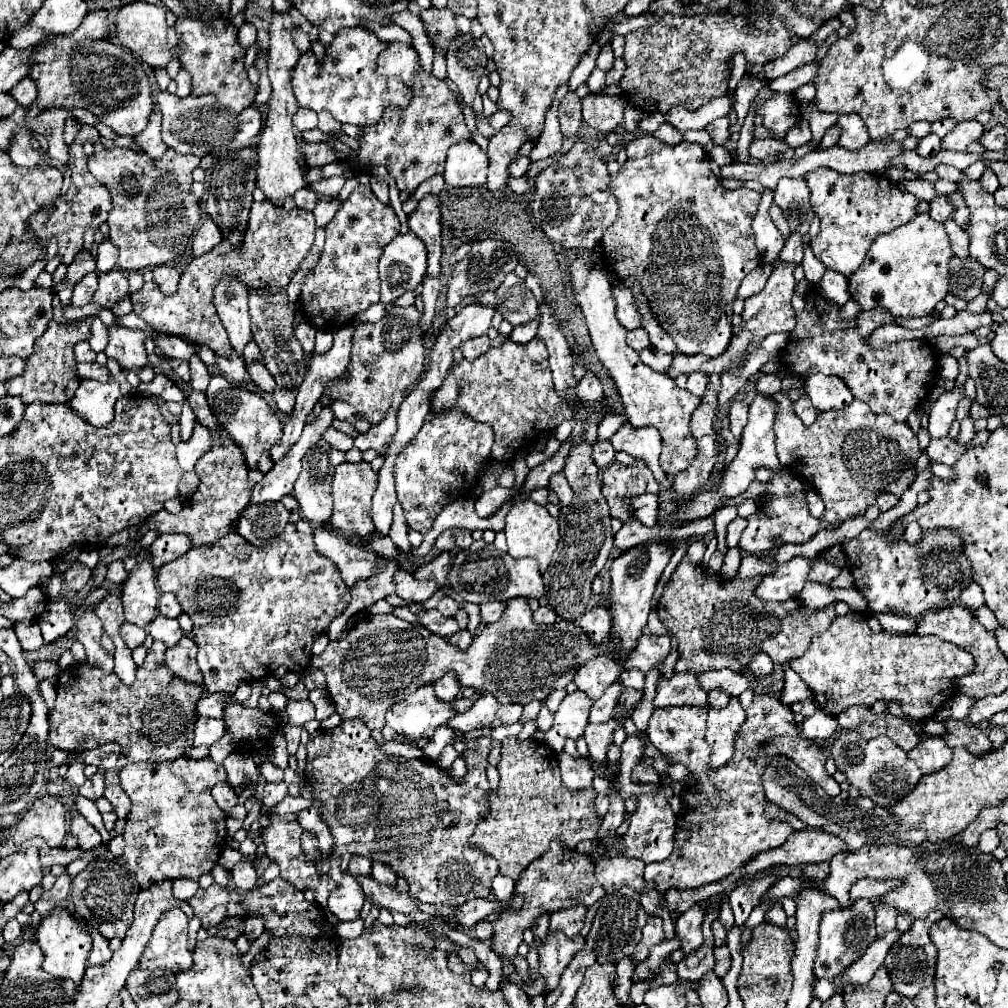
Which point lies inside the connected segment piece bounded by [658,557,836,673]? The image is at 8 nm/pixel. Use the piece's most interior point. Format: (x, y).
(718, 623)

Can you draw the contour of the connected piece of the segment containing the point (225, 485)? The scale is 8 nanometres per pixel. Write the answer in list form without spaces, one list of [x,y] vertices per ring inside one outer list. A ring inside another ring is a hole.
[[[212,435],[210,451],[204,453],[196,461],[194,471],[196,471],[200,483],[198,483],[196,493],[192,495],[192,501],[188,499],[186,505],[182,507],[182,511],[176,515],[170,515],[168,511],[158,511],[150,517],[150,529],[156,529],[158,533],[190,535],[192,547],[210,545],[210,543],[226,537],[226,533],[232,531],[232,523],[240,517],[240,513],[248,505],[250,491],[252,491],[252,485],[248,483],[250,469],[246,467],[242,449],[228,435],[224,435],[222,439],[216,439]]]

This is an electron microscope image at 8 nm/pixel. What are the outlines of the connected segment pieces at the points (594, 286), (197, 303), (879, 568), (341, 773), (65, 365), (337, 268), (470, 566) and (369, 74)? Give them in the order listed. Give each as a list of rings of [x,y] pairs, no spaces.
[[[584,255],[572,257],[568,261],[568,267],[586,267],[586,325],[590,329],[596,355],[618,385],[628,421],[634,427],[652,425],[658,429],[662,437],[660,467],[664,469],[664,473],[676,475],[676,471],[684,471],[696,457],[696,443],[690,435],[688,423],[694,409],[700,405],[700,399],[694,397],[690,391],[680,389],[672,377],[644,365],[638,353],[626,345],[626,329],[616,319],[616,301],[612,295],[610,273],[606,269],[592,267]]]
[[[254,201],[250,209],[248,227],[238,249],[235,250],[229,241],[224,239],[206,255],[194,257],[184,269],[178,283],[178,291],[174,295],[162,295],[154,281],[144,283],[140,291],[134,291],[130,295],[134,313],[166,335],[182,337],[194,345],[200,343],[208,345],[216,355],[230,355],[232,347],[228,341],[228,333],[212,303],[216,283],[222,281],[222,275],[230,275],[244,283],[250,291],[254,289],[262,293],[286,291],[286,285],[298,273],[302,259],[308,255],[314,243],[314,229],[316,223],[310,211],[302,211],[298,207],[286,211],[282,207],[274,207],[268,201],[264,203]]]
[[[864,529],[858,537],[844,541],[846,565],[854,575],[856,589],[868,599],[870,611],[918,617],[928,609],[952,605],[972,581],[970,561],[954,531],[940,529],[936,533],[922,533],[916,545],[910,545],[906,539],[890,545],[882,533]]]
[[[346,719],[336,729],[320,729],[312,733],[306,749],[308,761],[304,779],[312,789],[312,799],[320,801],[320,815],[334,837],[334,855],[352,853],[390,865],[408,881],[410,893],[422,903],[462,905],[478,897],[496,899],[492,879],[498,875],[498,861],[484,855],[478,847],[470,847],[470,835],[478,821],[488,813],[486,795],[490,793],[490,785],[486,779],[486,765],[490,737],[478,739],[476,747],[464,751],[462,757],[468,773],[462,779],[442,773],[442,769],[438,769],[430,759],[404,759],[380,751],[380,745],[372,739],[372,733],[362,719]]]
[[[90,315],[84,321],[80,321],[78,325],[60,325],[60,323],[52,321],[50,327],[46,329],[46,333],[34,345],[34,353],[26,359],[24,373],[20,377],[14,377],[12,381],[6,381],[8,395],[20,397],[26,405],[30,405],[34,401],[42,401],[42,403],[68,403],[70,395],[74,395],[74,391],[80,385],[78,373],[76,373],[74,343],[88,341],[92,337],[90,325],[92,325],[94,317],[96,315]]]
[[[358,185],[350,197],[340,205],[334,219],[326,225],[326,245],[320,255],[316,269],[306,277],[300,293],[300,311],[304,313],[306,321],[316,325],[318,329],[332,327],[332,331],[352,323],[352,317],[366,311],[370,305],[380,303],[380,279],[378,279],[378,259],[384,247],[398,235],[400,221],[390,207],[390,203],[382,203],[376,199],[368,185]]]
[[[478,539],[472,543],[470,549],[458,551],[454,555],[448,585],[462,595],[470,603],[486,603],[486,601],[506,601],[512,597],[526,597],[526,599],[540,599],[544,595],[542,579],[538,573],[536,559],[514,559],[508,553],[498,551],[494,545]]]
[[[346,27],[334,35],[334,43],[330,43],[324,61],[318,61],[312,51],[306,51],[292,71],[292,89],[298,105],[316,113],[326,109],[336,121],[360,127],[378,123],[388,105],[406,107],[410,103],[410,87],[402,79],[376,77],[378,55],[386,51],[386,45],[388,41],[380,41],[362,27]]]

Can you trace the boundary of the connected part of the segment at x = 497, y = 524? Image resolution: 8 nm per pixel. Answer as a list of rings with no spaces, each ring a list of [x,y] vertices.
[[[512,501],[508,503],[508,505],[504,505],[498,513],[494,513],[492,517],[488,517],[488,519],[478,519],[478,525],[476,527],[472,527],[472,529],[482,529],[482,531],[486,531],[486,529],[492,529],[492,531],[502,531],[504,529],[504,517],[506,517],[506,511],[508,511],[508,507],[512,507]]]

